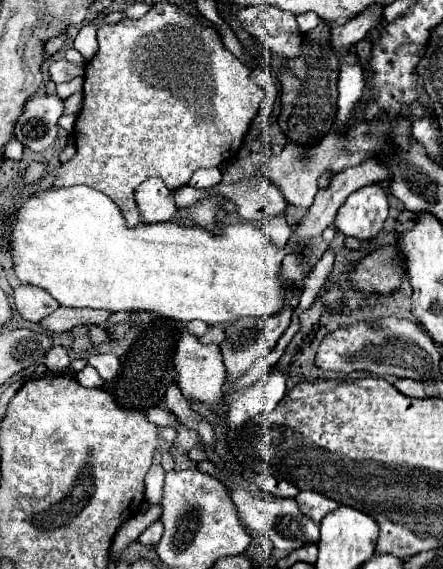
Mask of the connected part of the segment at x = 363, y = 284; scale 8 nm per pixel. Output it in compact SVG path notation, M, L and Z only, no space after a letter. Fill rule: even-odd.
M391 246L391 248L381 248L363 258L359 266L349 274L349 278L365 296L373 292L391 294L401 286L403 272L405 272L403 258L397 246Z

